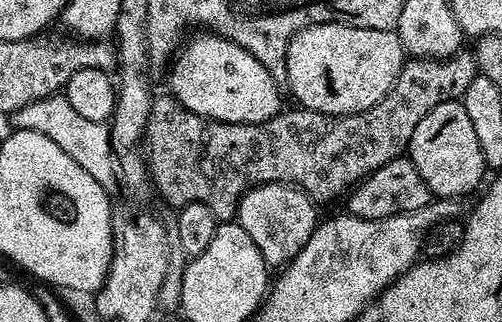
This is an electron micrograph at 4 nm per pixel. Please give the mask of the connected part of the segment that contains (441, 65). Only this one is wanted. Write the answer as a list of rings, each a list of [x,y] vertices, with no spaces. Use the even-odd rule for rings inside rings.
[[[459,50],[454,56],[450,56],[446,60],[427,60],[425,58],[410,58],[403,64],[400,74],[396,78],[396,82],[392,86],[392,90],[388,90],[388,94],[384,98],[380,98],[380,102],[376,102],[376,106],[372,106],[363,112],[356,114],[348,114],[347,116],[329,116],[323,112],[313,112],[301,106],[294,106],[294,109],[283,110],[277,116],[272,117],[268,122],[260,122],[259,124],[229,124],[228,122],[220,122],[219,120],[205,120],[200,114],[196,114],[192,110],[188,110],[185,105],[179,104],[173,98],[165,98],[166,100],[155,99],[150,106],[148,114],[148,122],[146,123],[146,134],[144,137],[144,159],[148,169],[149,179],[158,190],[159,194],[167,200],[168,203],[174,204],[175,209],[184,207],[185,204],[192,202],[200,202],[204,206],[208,206],[208,210],[212,210],[212,214],[216,214],[219,221],[230,222],[238,215],[238,203],[244,193],[250,188],[255,188],[261,184],[292,184],[296,188],[301,188],[303,192],[310,195],[310,199],[315,202],[321,200],[334,200],[341,194],[345,188],[357,185],[365,176],[372,175],[380,166],[384,166],[384,162],[392,162],[396,157],[403,155],[409,149],[410,139],[412,138],[412,130],[416,130],[416,126],[423,118],[428,115],[435,106],[440,106],[440,102],[448,102],[449,100],[461,100],[464,90],[468,90],[468,85],[472,82],[472,78],[480,75],[478,71],[478,63],[474,57],[473,51]]]

